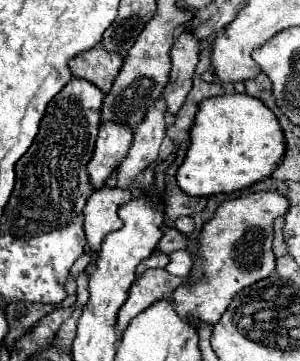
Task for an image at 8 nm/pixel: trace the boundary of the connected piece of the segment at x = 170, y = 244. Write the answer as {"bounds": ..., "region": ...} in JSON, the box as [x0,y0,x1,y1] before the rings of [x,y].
{"bounds":[156,227,188,255],"region":[[[170,227],[170,229],[164,231],[164,235],[162,235],[162,239],[160,239],[156,251],[162,251],[162,253],[170,255],[172,251],[176,251],[176,249],[184,249],[186,245],[188,245],[186,237],[184,237],[180,231],[176,231],[174,227]]]}

